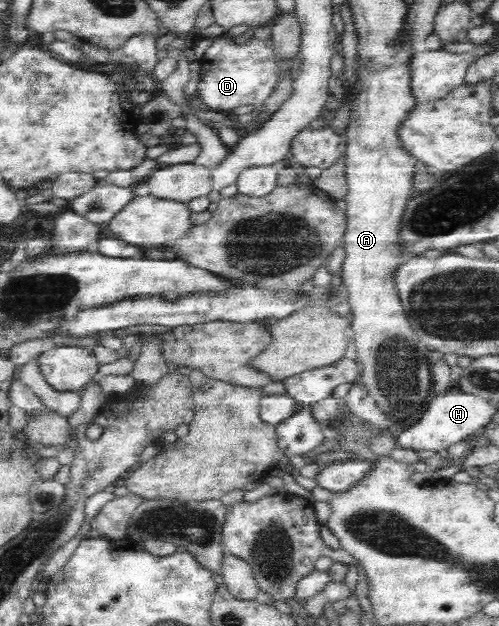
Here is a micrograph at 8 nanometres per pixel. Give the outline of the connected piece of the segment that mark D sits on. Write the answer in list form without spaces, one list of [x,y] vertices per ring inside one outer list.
[[[226,32],[212,37],[212,44],[200,61],[202,69],[199,74],[195,97],[211,111],[234,110],[238,106],[264,105],[272,96],[280,81],[290,79],[294,82],[301,73],[303,56],[301,42],[296,54],[280,56],[272,37],[261,40],[252,37],[238,44],[234,36]]]

